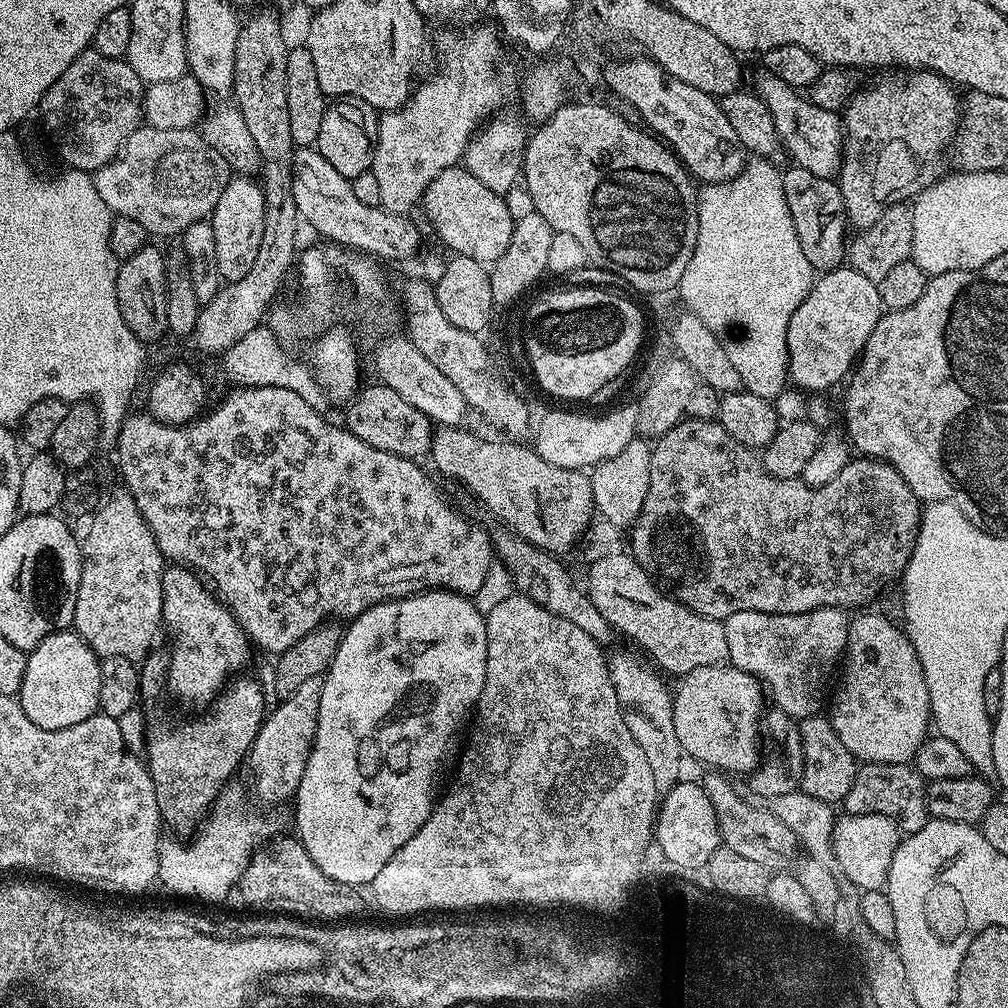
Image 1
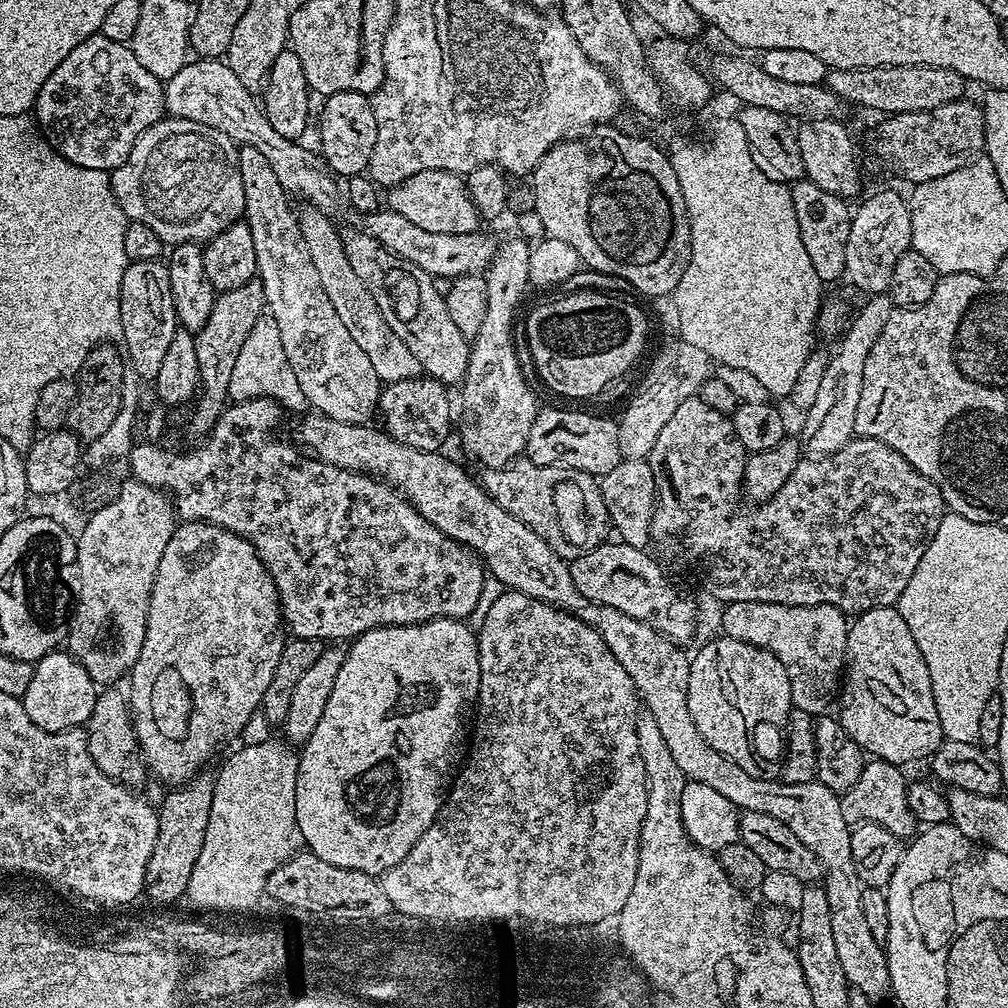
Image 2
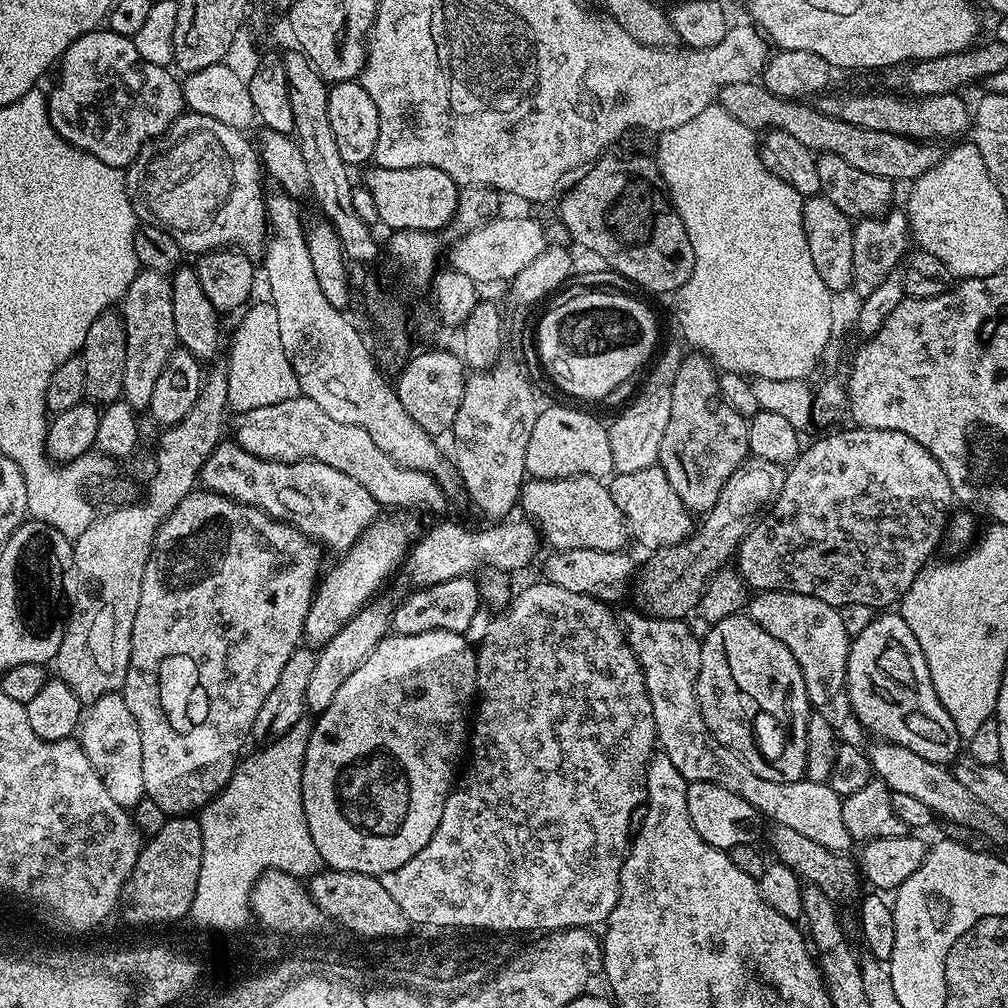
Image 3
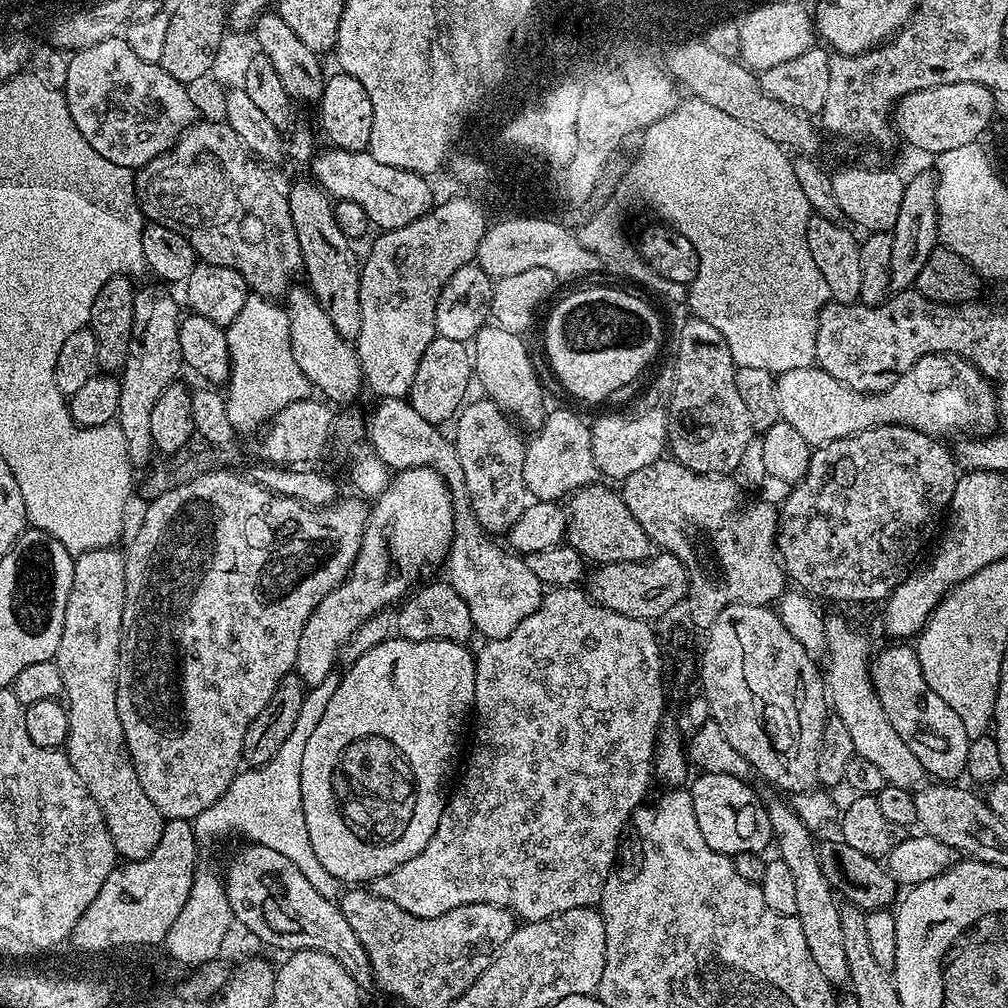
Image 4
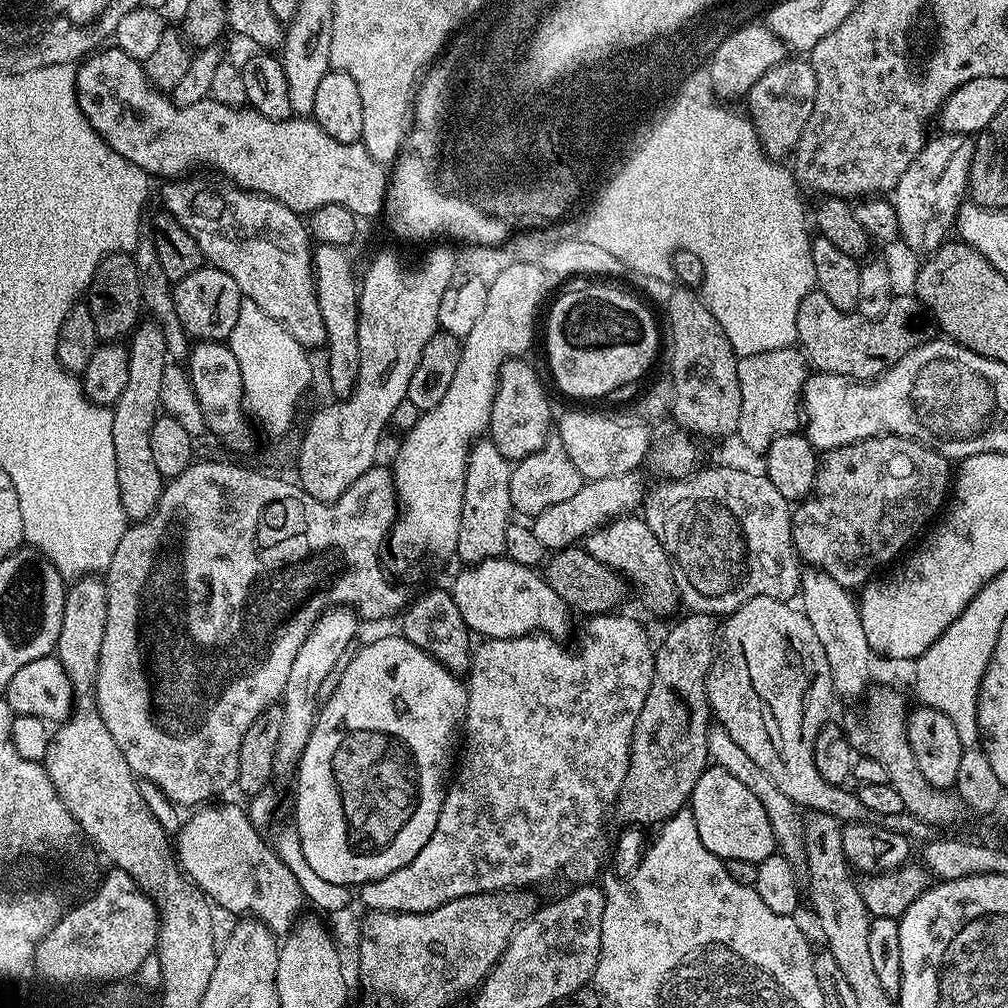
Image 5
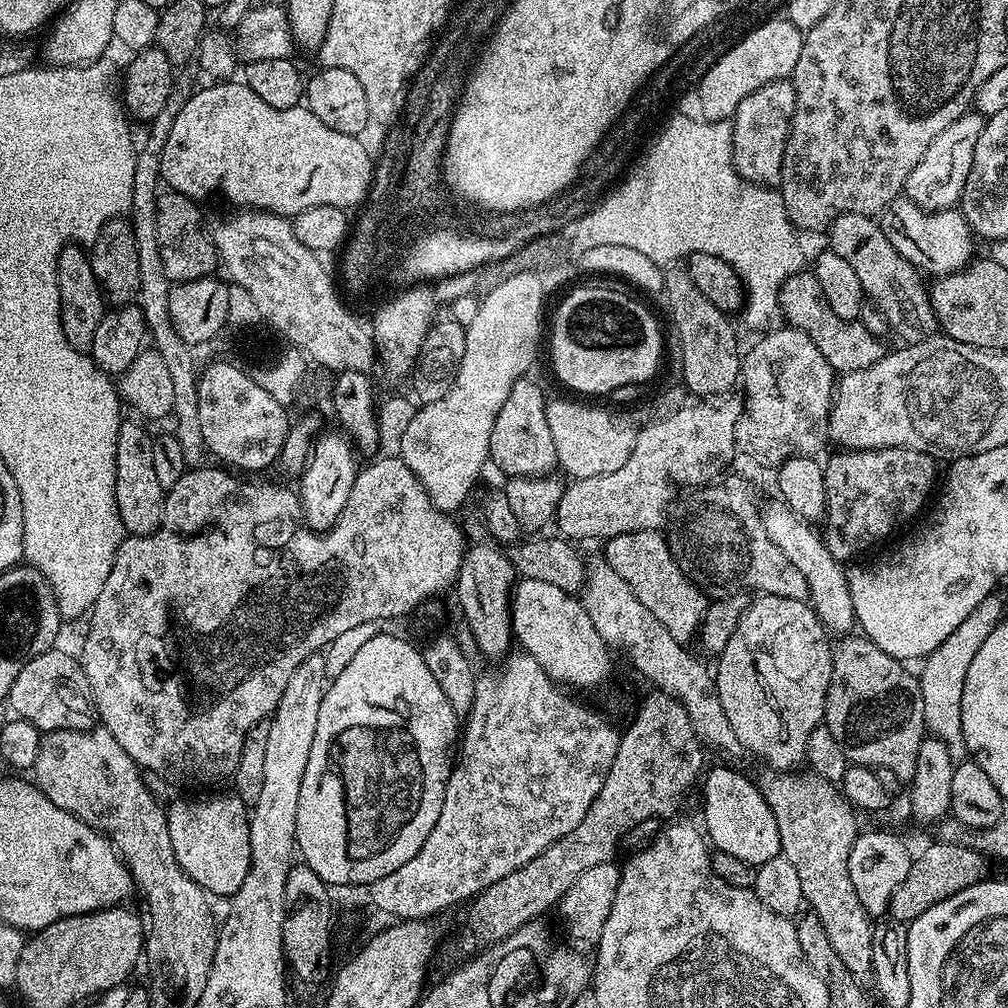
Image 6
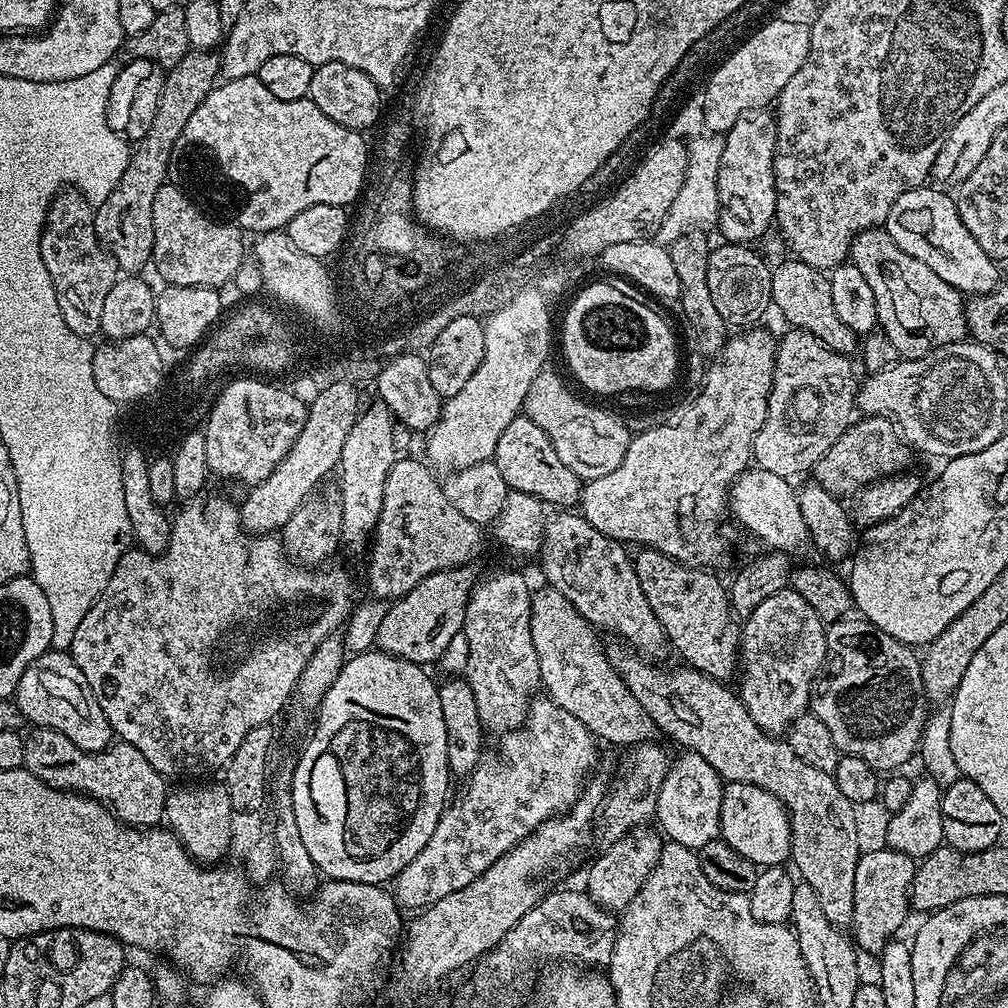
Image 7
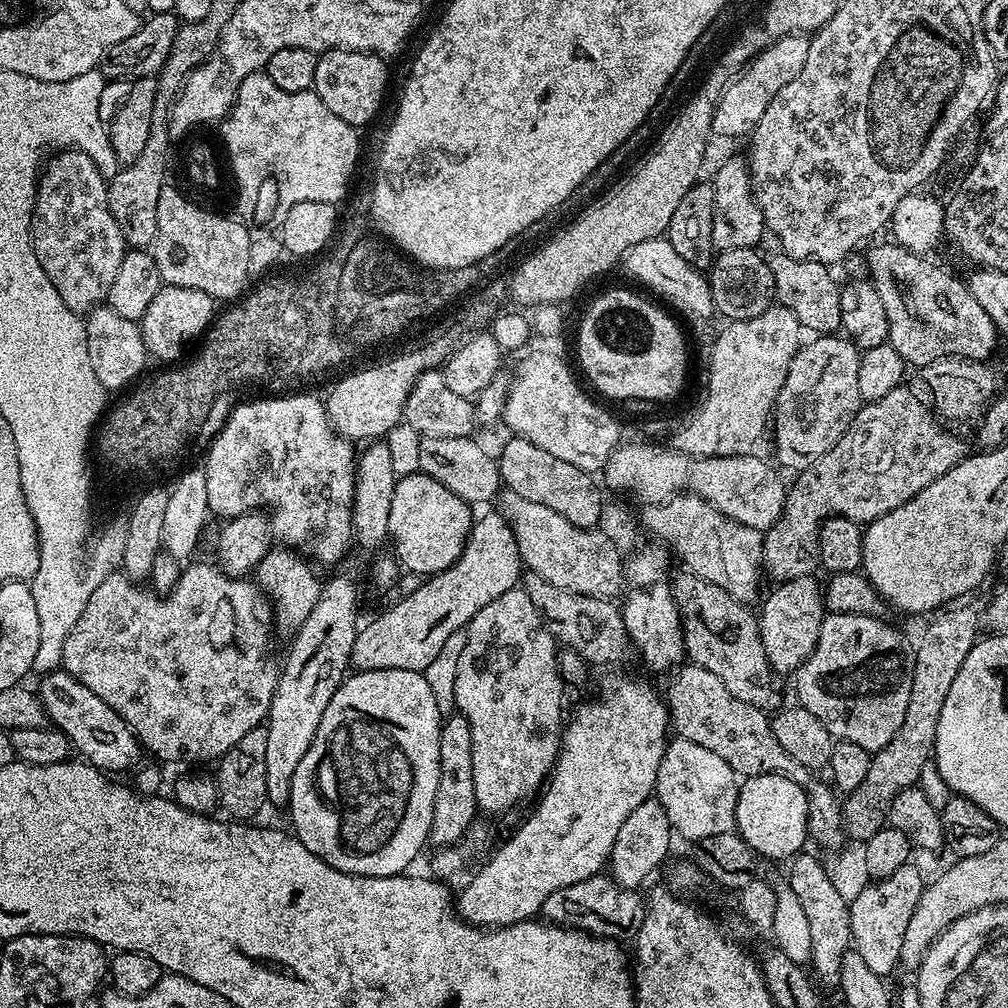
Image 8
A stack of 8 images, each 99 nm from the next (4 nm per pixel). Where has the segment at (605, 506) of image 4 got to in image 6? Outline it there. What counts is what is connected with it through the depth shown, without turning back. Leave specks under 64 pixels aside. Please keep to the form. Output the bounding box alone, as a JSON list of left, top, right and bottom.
[603,528,710,645]

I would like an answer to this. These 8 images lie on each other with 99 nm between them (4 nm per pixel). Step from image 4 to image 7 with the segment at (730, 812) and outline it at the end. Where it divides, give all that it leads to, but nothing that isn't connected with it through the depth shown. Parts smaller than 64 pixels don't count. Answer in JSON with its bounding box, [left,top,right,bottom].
[719,784,792,868]

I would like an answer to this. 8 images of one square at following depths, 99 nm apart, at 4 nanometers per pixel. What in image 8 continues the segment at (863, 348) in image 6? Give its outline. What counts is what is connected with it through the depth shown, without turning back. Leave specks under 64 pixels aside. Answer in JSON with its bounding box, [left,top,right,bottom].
[770,254,841,334]

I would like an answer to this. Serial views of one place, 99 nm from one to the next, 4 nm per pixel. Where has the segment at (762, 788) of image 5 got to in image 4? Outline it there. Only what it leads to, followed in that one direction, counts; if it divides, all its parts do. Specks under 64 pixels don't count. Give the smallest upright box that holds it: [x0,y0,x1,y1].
[767,800,850,986]

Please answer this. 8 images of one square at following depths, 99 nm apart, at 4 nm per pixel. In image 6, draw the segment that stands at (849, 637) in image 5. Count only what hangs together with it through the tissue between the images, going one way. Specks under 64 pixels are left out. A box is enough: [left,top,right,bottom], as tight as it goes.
[762,500,856,634]

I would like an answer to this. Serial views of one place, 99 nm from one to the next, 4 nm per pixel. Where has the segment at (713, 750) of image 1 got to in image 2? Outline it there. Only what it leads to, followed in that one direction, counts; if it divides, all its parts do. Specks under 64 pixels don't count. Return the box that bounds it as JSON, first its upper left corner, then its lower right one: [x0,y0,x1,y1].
[688,634,792,780]

